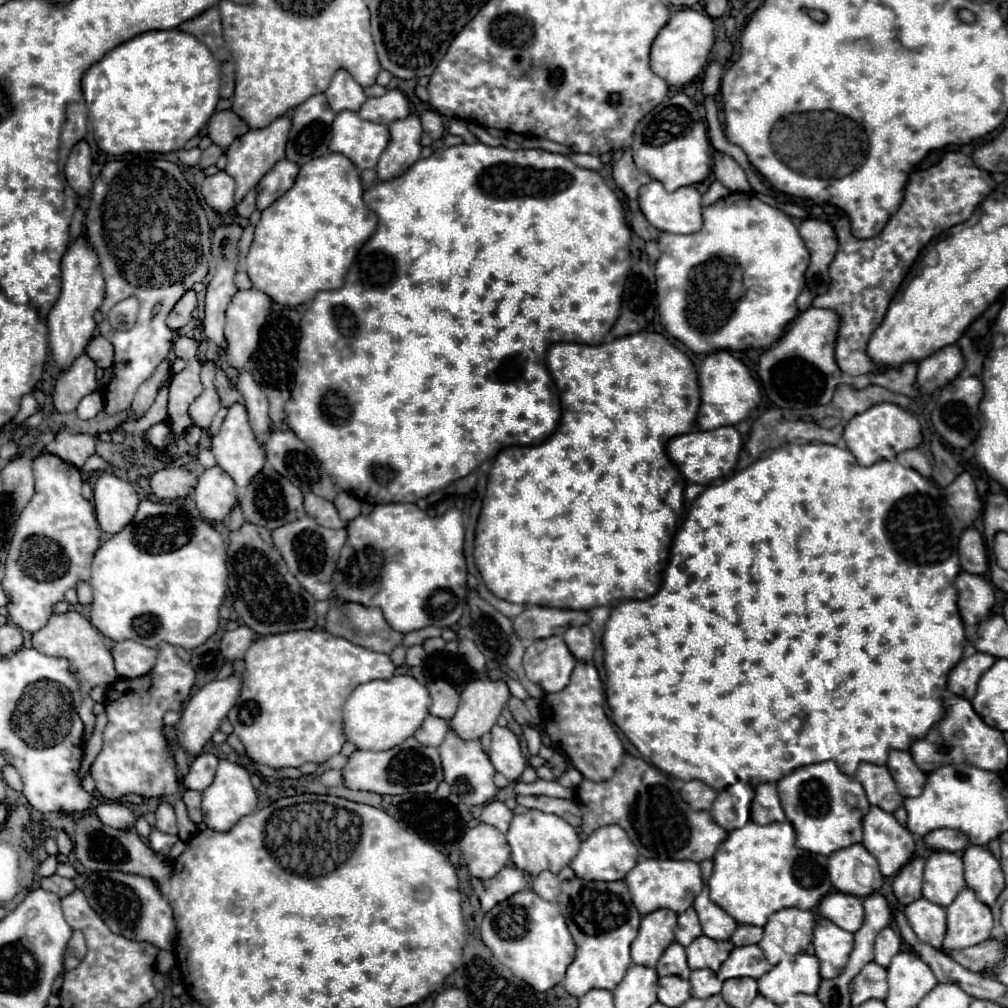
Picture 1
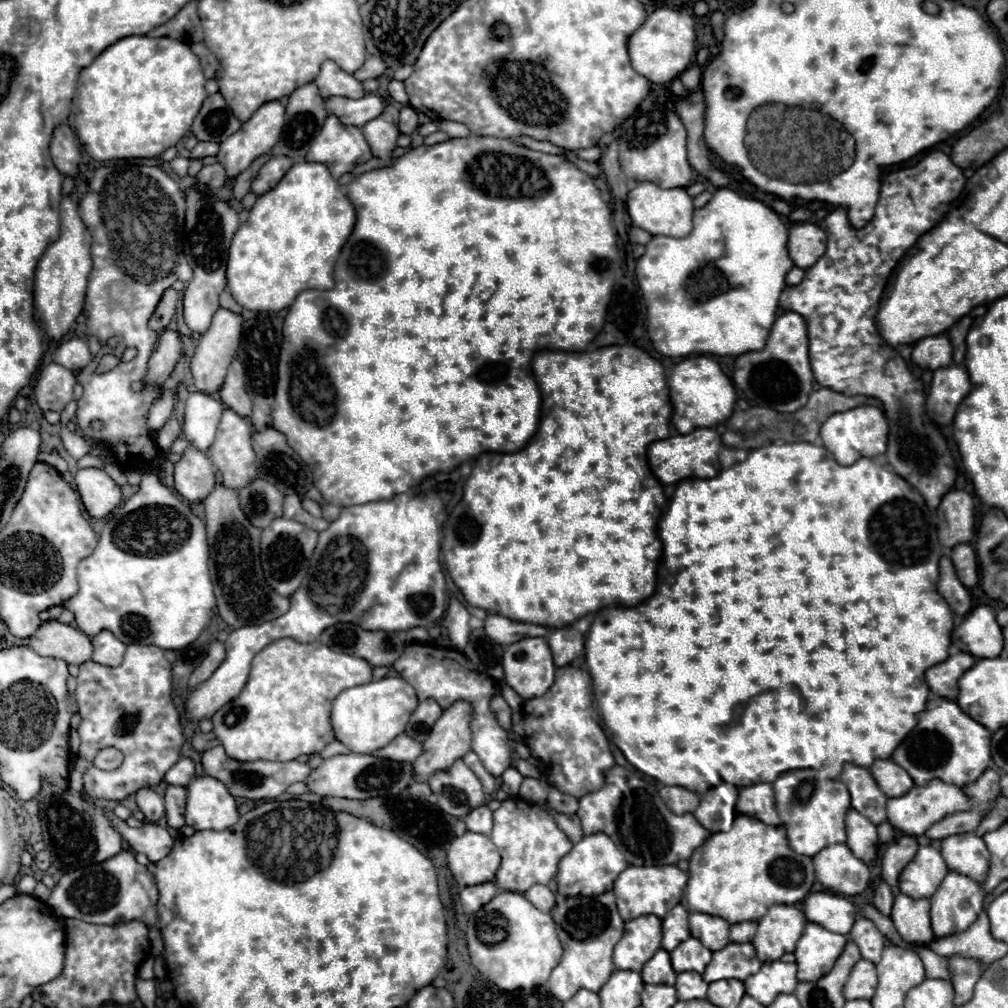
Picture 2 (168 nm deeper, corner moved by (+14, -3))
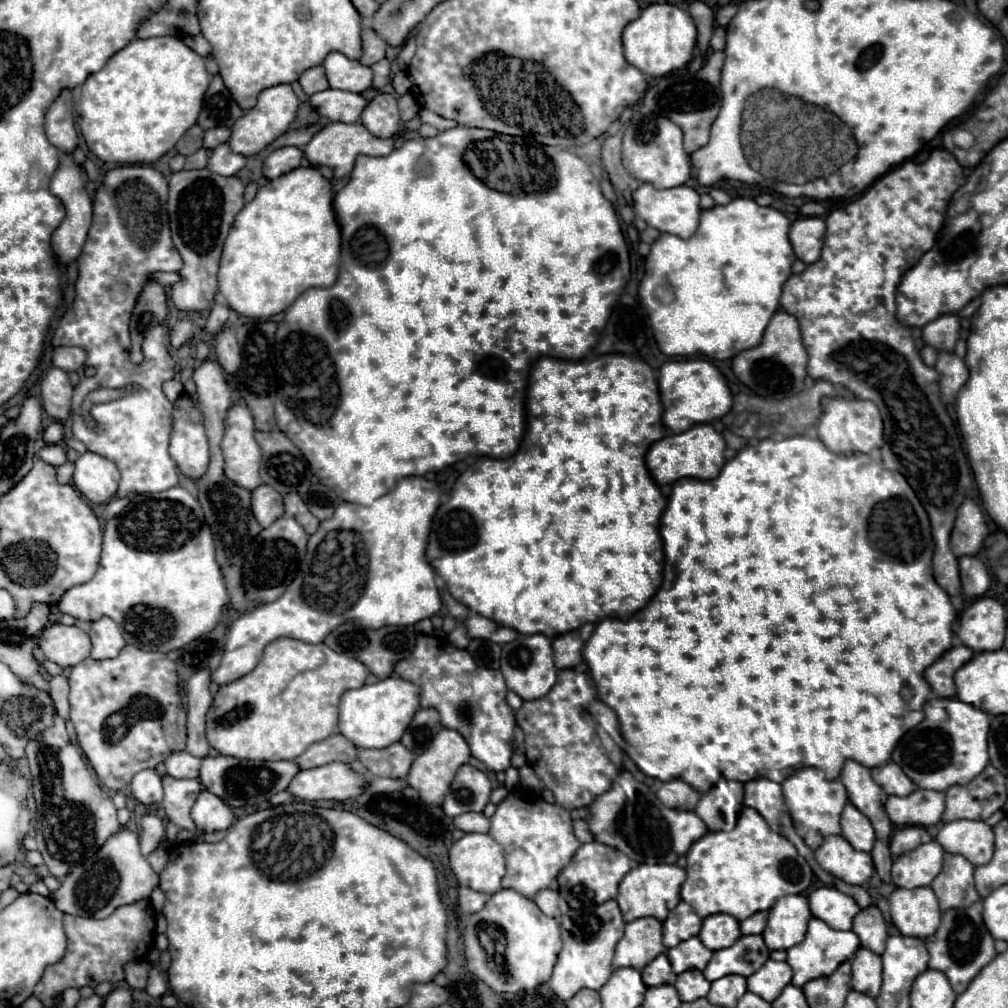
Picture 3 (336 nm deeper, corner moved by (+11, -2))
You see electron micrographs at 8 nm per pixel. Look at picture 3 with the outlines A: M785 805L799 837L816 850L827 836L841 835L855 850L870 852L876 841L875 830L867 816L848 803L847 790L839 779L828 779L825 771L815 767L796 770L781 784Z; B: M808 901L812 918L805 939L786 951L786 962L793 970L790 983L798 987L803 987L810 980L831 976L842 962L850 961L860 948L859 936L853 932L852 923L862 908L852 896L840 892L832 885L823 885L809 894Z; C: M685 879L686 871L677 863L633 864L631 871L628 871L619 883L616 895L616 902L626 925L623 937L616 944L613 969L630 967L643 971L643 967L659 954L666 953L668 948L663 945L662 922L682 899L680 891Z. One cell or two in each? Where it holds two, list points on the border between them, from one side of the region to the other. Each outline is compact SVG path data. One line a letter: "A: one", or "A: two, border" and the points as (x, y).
A: two, border (848, 803), (841, 810), (839, 817), (841, 834)
B: two, border (812, 917), (822, 919), (834, 929), (851, 929)
C: two, border (626, 923), (645, 916), (656, 917), (661, 923)

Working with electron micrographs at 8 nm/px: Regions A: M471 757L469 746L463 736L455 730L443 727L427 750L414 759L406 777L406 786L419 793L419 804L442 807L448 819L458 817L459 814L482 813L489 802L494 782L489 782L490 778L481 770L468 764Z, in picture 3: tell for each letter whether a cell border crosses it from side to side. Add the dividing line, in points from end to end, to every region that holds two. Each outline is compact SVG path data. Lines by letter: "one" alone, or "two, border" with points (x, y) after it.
A: two, border (467, 763), (463, 763), (456, 770), (447, 793), (443, 798), (442, 806)

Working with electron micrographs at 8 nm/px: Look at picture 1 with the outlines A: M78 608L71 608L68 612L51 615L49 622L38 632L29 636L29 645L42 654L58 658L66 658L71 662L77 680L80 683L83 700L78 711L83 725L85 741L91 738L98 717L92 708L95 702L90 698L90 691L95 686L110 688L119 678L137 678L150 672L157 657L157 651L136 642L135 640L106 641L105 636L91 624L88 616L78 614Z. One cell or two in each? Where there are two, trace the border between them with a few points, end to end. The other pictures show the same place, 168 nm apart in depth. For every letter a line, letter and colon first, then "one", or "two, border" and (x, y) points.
A: two, border (108, 642), (107, 646), (112, 656), (114, 671), (119, 677)

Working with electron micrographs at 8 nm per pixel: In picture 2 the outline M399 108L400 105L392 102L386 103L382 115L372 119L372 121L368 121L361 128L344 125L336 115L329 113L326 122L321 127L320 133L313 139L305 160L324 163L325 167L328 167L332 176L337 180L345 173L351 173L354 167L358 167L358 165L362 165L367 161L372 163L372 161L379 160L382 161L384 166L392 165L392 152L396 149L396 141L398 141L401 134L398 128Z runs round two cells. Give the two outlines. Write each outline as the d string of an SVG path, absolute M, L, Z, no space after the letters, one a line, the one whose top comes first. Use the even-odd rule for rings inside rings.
M392 102L386 103L380 117L364 124L362 131L375 160L382 161L384 166L393 164L392 152L396 149L396 141L400 137L399 108Z
M331 113L311 143L306 161L324 163L332 176L339 180L345 173L367 161L374 161L362 128L344 125Z

